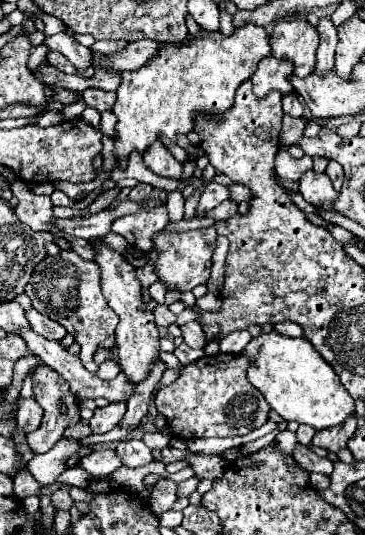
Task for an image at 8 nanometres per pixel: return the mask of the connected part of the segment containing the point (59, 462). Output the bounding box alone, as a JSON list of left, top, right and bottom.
[27,437,81,487]

